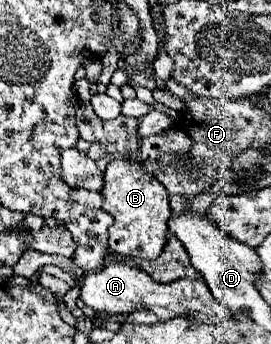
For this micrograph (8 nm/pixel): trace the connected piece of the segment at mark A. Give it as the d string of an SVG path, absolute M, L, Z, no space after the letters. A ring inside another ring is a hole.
M109 260L109 262L105 262L105 266L101 270L83 274L83 278L79 278L77 282L79 282L79 290L81 290L79 298L97 312L125 314L125 312L133 312L133 310L145 306L145 308L151 308L161 320L189 314L201 322L217 324L217 322L231 318L229 308L221 306L221 302L215 302L215 296L211 294L211 290L207 290L207 284L203 280L183 278L183 280L175 280L171 284L157 284L143 270L127 266L117 260Z

